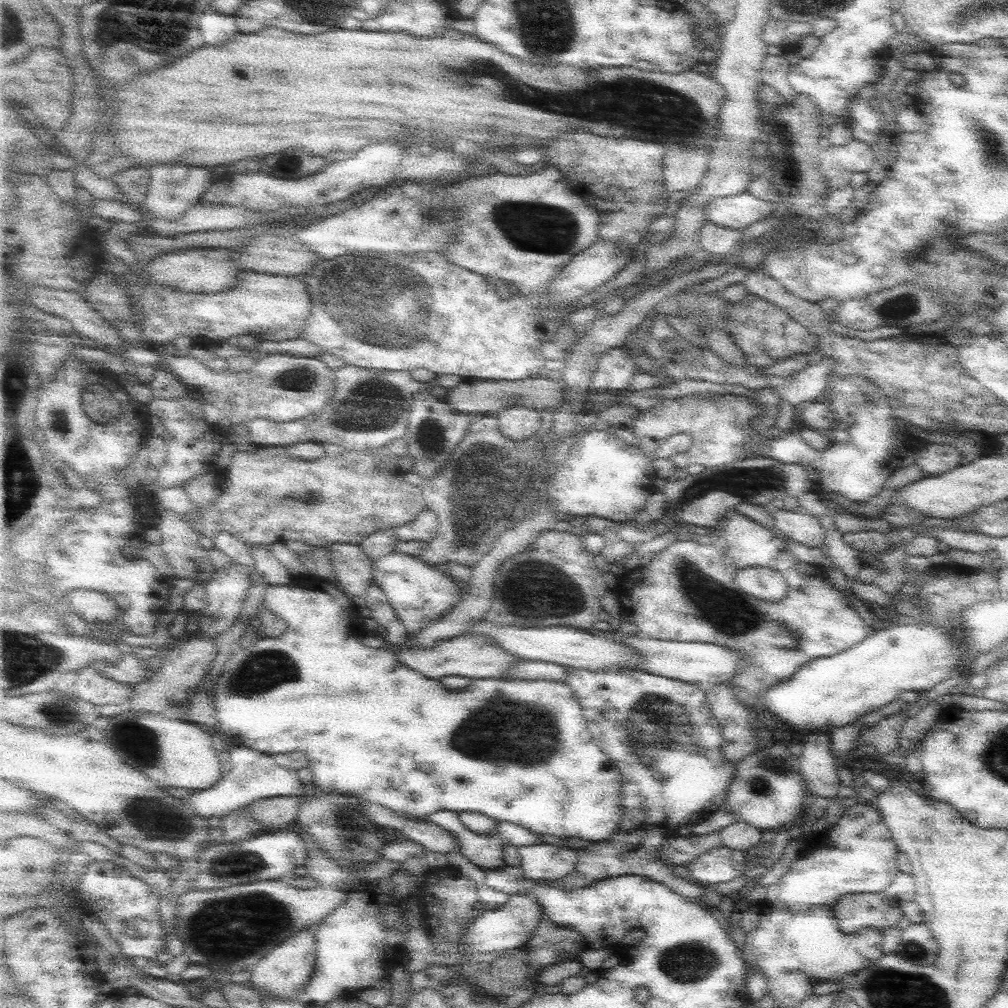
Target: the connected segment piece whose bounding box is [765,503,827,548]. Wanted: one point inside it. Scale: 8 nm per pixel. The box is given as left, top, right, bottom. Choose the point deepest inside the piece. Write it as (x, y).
(803, 528)

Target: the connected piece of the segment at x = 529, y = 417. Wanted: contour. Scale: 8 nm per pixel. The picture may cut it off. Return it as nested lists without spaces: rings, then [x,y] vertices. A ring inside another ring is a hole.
[[[524,405],[510,406],[496,415],[502,433],[516,442],[535,436],[541,422],[541,412]]]

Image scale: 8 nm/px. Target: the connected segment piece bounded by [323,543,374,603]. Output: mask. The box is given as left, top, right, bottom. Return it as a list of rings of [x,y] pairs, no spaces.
[[[339,543],[323,548],[331,550],[334,573],[338,577],[340,585],[344,587],[343,591],[360,603],[367,594],[367,589],[374,583],[373,559],[363,552],[361,544]]]

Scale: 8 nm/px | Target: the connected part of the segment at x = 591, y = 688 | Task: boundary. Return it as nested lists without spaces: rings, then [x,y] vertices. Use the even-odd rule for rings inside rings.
[[[565,668],[566,682],[578,697],[592,733],[594,742],[616,763],[622,773],[623,804],[622,824],[615,835],[607,841],[598,841],[578,850],[578,859],[570,874],[555,878],[552,885],[567,891],[590,886],[593,882],[612,876],[638,875],[665,884],[676,893],[698,901],[710,909],[724,927],[730,927],[730,918],[720,912],[718,906],[712,907],[702,900],[706,887],[687,879],[681,870],[668,862],[660,860],[658,847],[666,838],[676,835],[678,825],[684,822],[694,824],[708,815],[722,809],[728,785],[736,773],[738,762],[730,762],[722,756],[722,726],[714,716],[707,699],[707,693],[698,686],[687,682],[678,682],[664,675],[643,672],[642,670],[625,670],[625,672],[598,672]]]

